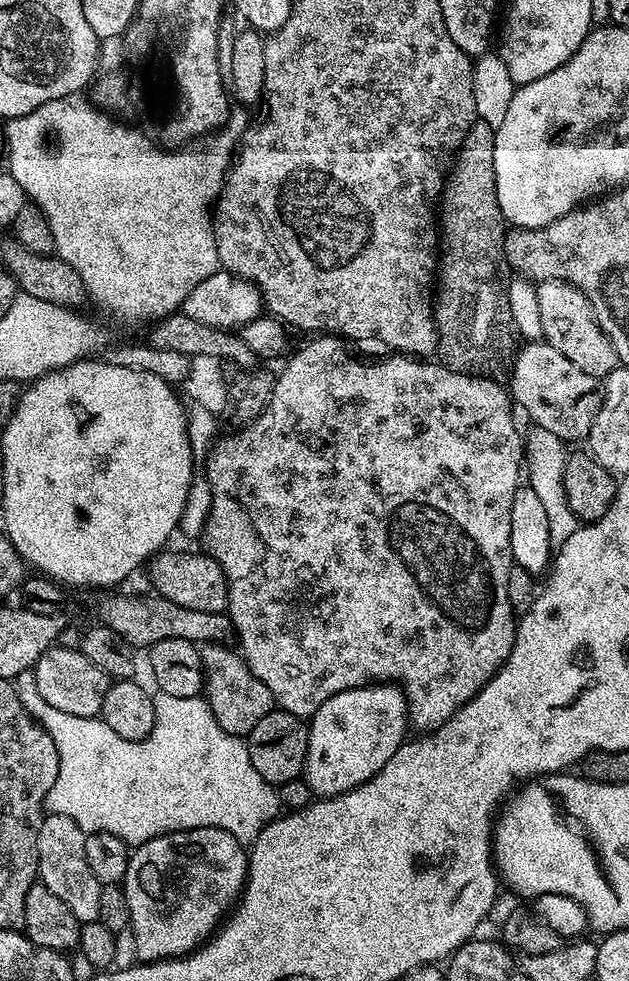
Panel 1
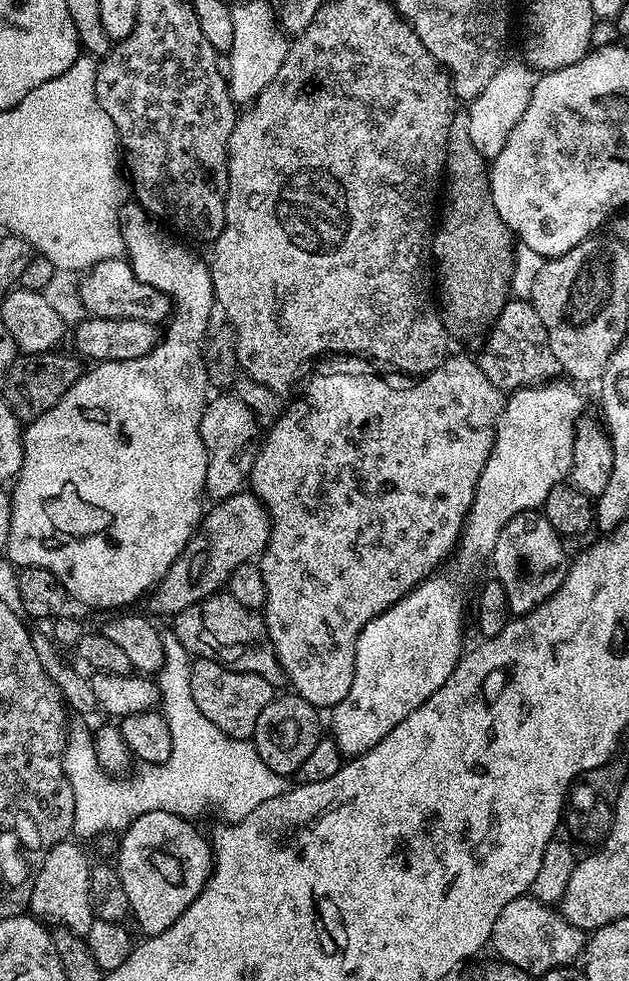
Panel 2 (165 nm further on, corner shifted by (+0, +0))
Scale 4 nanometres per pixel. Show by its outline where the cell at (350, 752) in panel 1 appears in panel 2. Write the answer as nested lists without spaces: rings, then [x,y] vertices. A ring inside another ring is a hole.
[[[556,378],[551,382],[541,382],[535,386],[515,389],[504,401],[504,413],[496,424],[496,441],[490,450],[490,458],[478,478],[476,493],[464,519],[464,531],[460,533],[460,543],[454,549],[449,572],[437,571],[428,576],[403,596],[394,606],[390,606],[382,614],[378,614],[360,631],[356,643],[356,665],[354,666],[354,682],[350,682],[350,690],[342,702],[331,709],[331,739],[340,747],[340,755],[344,758],[361,756],[370,751],[402,718],[406,718],[426,698],[430,698],[450,678],[454,666],[461,658],[460,639],[464,636],[464,580],[468,580],[480,567],[489,563],[494,546],[498,542],[498,534],[519,512],[531,512],[539,509],[544,503],[546,494],[554,490],[554,486],[565,483],[572,471],[572,455],[574,442],[578,435],[576,423],[584,412],[584,400],[575,383],[564,378]]]

